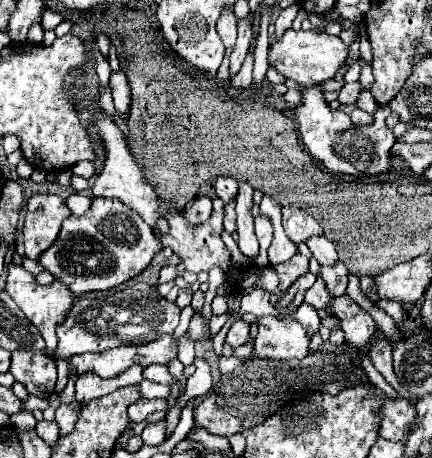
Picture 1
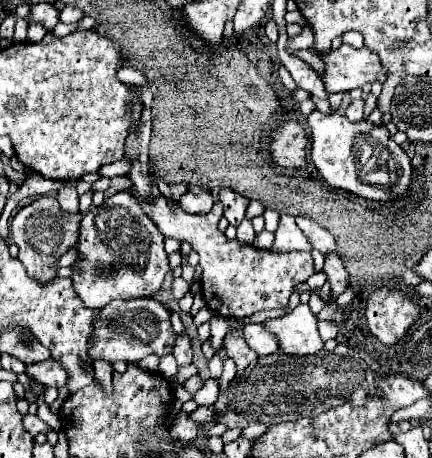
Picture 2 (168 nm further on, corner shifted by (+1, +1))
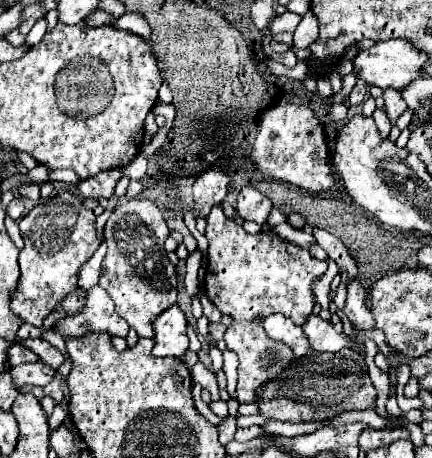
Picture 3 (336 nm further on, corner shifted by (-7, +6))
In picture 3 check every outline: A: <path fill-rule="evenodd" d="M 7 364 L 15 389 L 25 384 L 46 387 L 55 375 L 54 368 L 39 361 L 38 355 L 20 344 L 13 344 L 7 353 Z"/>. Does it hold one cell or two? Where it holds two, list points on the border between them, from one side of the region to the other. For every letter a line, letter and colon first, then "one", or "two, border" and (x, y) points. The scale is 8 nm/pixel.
A: two, border (38, 361), (24, 362), (9, 367)

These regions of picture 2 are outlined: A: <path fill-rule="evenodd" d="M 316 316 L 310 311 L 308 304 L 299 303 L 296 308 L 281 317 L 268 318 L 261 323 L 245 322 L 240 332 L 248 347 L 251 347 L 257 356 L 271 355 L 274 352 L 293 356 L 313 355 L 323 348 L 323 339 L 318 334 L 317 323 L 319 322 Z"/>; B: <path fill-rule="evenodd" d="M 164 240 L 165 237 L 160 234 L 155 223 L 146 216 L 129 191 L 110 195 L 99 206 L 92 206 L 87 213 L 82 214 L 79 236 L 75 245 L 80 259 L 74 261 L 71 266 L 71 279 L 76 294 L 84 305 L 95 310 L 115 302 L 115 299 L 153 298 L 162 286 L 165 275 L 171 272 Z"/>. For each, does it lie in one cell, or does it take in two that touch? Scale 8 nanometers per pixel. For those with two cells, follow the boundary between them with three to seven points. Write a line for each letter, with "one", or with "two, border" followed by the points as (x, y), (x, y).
A: two, border (260, 324), (275, 337), (279, 351)
B: one

